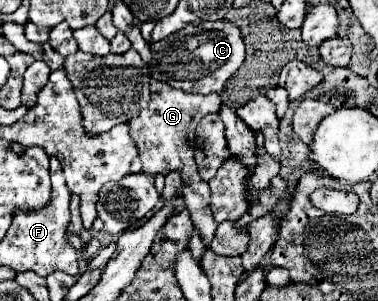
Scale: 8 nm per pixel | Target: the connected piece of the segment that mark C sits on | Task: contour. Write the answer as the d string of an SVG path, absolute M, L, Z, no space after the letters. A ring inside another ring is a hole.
M218 20L202 26L190 24L182 32L174 32L152 46L154 46L150 48L154 54L150 62L152 78L196 94L222 92L228 78L244 62L244 40L240 28L230 20Z

